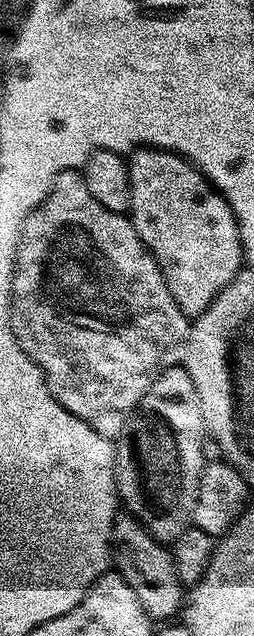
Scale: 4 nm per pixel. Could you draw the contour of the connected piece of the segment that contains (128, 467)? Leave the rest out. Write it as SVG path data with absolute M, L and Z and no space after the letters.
M172 365L166 371L162 371L162 375L158 375L158 379L154 379L154 383L150 387L150 391L146 391L146 395L142 395L142 399L138 403L138 407L134 407L134 411L126 419L126 423L122 427L120 436L115 438L116 446L116 491L119 500L122 502L123 508L136 517L146 527L146 531L150 531L150 535L154 535L154 539L165 543L171 543L178 539L178 535L182 535L182 531L186 531L192 526L192 516L194 515L194 503L198 499L198 483L200 476L204 470L205 461L202 459L202 439L206 430L204 420L202 419L202 407L198 403L198 391L194 391L194 383L190 383L190 375L180 365Z

